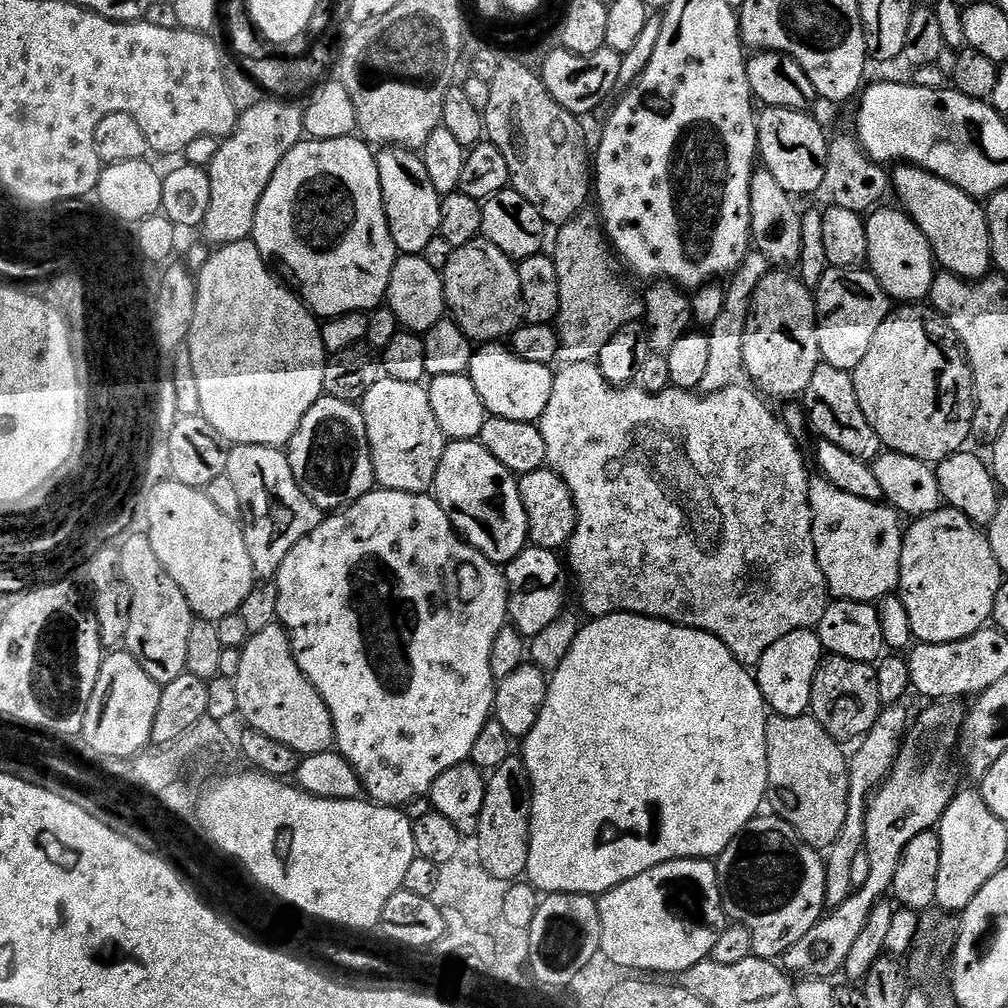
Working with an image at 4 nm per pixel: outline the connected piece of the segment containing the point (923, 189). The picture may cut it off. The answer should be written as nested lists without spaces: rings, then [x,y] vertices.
[[[901,163],[900,168],[890,176],[890,188],[900,201],[899,207],[908,213],[908,217],[917,224],[926,234],[926,238],[932,244],[932,255],[935,263],[943,271],[951,272],[953,276],[961,276],[964,280],[982,280],[993,271],[992,239],[990,238],[990,226],[984,213],[984,204],[970,194],[966,194],[958,186],[938,178],[925,168],[918,168],[915,164]]]

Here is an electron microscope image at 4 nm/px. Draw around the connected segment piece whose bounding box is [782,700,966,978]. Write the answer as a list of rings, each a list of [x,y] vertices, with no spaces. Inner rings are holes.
[[[942,700],[939,702],[929,703],[928,709],[921,714],[920,717],[916,716],[914,723],[908,729],[908,734],[904,739],[904,743],[900,748],[900,752],[897,755],[896,761],[893,764],[892,772],[889,774],[888,779],[880,785],[875,794],[871,797],[870,803],[867,807],[865,814],[865,842],[863,851],[867,852],[870,858],[870,878],[866,878],[866,886],[855,889],[851,896],[846,898],[846,902],[838,906],[837,908],[831,909],[822,919],[820,919],[815,926],[810,930],[810,934],[806,934],[806,938],[800,939],[798,942],[794,942],[794,946],[790,946],[790,950],[784,953],[782,957],[782,964],[789,973],[795,974],[800,978],[832,978],[835,977],[835,972],[839,973],[843,969],[844,963],[846,962],[847,954],[853,949],[854,942],[858,939],[858,934],[862,933],[862,928],[866,924],[867,918],[870,916],[870,912],[873,907],[880,901],[883,901],[885,897],[889,895],[892,883],[894,882],[894,874],[898,870],[898,862],[902,858],[902,854],[906,850],[906,846],[910,846],[910,838],[914,838],[918,834],[923,832],[933,831],[939,825],[942,814],[946,810],[946,806],[950,806],[950,802],[956,797],[958,791],[958,785],[956,785],[956,776],[952,773],[952,756],[954,760],[954,753],[958,748],[958,741],[960,734],[964,726],[964,717],[966,715],[966,708],[960,700]]]

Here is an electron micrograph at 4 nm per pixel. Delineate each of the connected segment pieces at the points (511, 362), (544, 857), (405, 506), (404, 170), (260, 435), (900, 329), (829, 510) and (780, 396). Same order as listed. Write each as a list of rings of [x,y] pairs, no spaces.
[[[500,342],[479,345],[473,351],[466,375],[474,382],[474,390],[478,390],[478,398],[482,398],[488,416],[501,416],[514,422],[531,424],[539,421],[550,402],[553,369],[547,364],[518,358],[511,347]]]
[[[629,612],[589,619],[581,627],[578,638],[574,638],[570,654],[562,658],[562,666],[551,673],[546,702],[538,714],[538,722],[534,722],[534,730],[530,730],[530,734],[522,740],[522,759],[528,771],[528,783],[532,785],[527,883],[541,894],[573,892],[579,896],[599,898],[630,882],[630,878],[638,878],[638,874],[646,874],[671,860],[719,858],[739,832],[756,819],[763,809],[760,807],[764,804],[764,795],[769,795],[766,750],[769,715],[770,709],[764,703],[764,695],[756,684],[755,675],[739,664],[718,638],[697,628],[684,628],[668,620],[655,620],[652,616]]]
[[[373,490],[329,516],[332,517],[329,520],[328,517],[321,519],[318,527],[298,541],[294,550],[286,554],[286,558],[282,558],[282,566],[274,577],[278,590],[276,618],[288,632],[292,653],[302,674],[306,674],[308,681],[326,702],[336,731],[335,747],[357,772],[363,791],[377,804],[405,806],[419,796],[427,797],[434,782],[442,778],[446,770],[469,763],[474,742],[478,742],[478,734],[482,734],[488,721],[493,719],[498,681],[490,670],[490,650],[494,650],[494,638],[498,638],[498,630],[509,623],[508,581],[497,565],[487,560],[457,532],[435,495]]]
[[[384,146],[376,152],[378,178],[382,186],[382,198],[390,234],[396,243],[397,253],[405,256],[419,256],[426,250],[430,238],[440,230],[441,199],[430,174],[426,174],[423,159],[415,151],[406,148]]]
[[[251,239],[243,240],[242,242],[234,242],[233,244],[225,244],[217,247],[215,251],[209,255],[206,266],[198,273],[196,282],[194,322],[188,332],[186,345],[189,348],[189,358],[192,363],[193,381],[198,390],[197,398],[201,402],[199,415],[204,416],[206,422],[210,422],[210,426],[214,426],[214,430],[218,430],[218,434],[221,438],[232,446],[237,444],[261,444],[262,446],[270,446],[271,448],[287,446],[294,438],[298,426],[302,426],[302,418],[306,418],[310,406],[314,406],[314,402],[318,402],[320,397],[325,395],[324,365],[326,363],[326,353],[324,343],[320,337],[321,321],[309,311],[303,299],[301,299],[293,289],[292,293],[290,289],[283,288],[283,286],[272,277],[271,270],[264,264],[267,264],[266,258],[258,251]]]
[[[912,302],[889,311],[866,358],[852,372],[858,406],[889,452],[910,454],[933,466],[969,443],[976,413],[972,368],[947,320],[931,306]]]
[[[826,478],[813,479],[808,486],[810,494],[810,510],[812,511],[812,541],[814,542],[814,550],[818,558],[818,566],[822,566],[822,574],[828,583],[828,591],[837,600],[853,600],[854,602],[862,602],[863,604],[872,604],[879,602],[886,596],[893,595],[900,586],[900,563],[902,562],[902,546],[904,545],[905,529],[900,528],[900,520],[902,521],[901,513],[895,508],[884,502],[875,500],[867,500],[866,498],[858,498],[854,494],[850,494],[846,490],[842,490],[838,486],[834,486]]]
[[[769,270],[766,278],[762,278],[762,282],[758,282],[758,290],[754,290],[754,294],[752,295],[752,309],[746,322],[746,342],[742,342],[742,358],[744,359],[744,370],[747,379],[752,379],[753,382],[751,381],[751,383],[765,397],[771,398],[773,396],[776,400],[788,400],[784,402],[795,401],[792,400],[795,396],[796,399],[803,397],[804,392],[810,386],[810,378],[814,378],[814,370],[818,370],[818,366],[822,361],[820,358],[820,347],[818,346],[818,326],[816,325],[816,297],[813,289],[808,288],[801,282],[799,275],[793,274],[788,270]]]

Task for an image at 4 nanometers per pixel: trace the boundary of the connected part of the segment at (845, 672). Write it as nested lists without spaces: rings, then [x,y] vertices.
[[[829,655],[814,678],[811,715],[832,737],[841,742],[859,741],[874,726],[882,711],[878,694],[878,674],[871,664]]]

